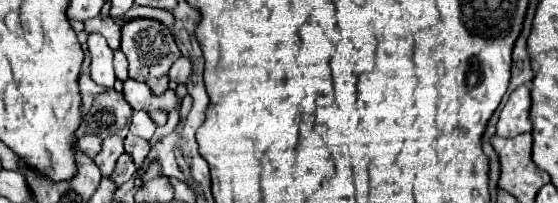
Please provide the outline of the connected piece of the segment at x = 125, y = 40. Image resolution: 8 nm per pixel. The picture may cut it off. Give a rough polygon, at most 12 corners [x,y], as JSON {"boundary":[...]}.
{"boundary":[[154,19],[122,25],[130,79],[156,95],[180,49]]}

